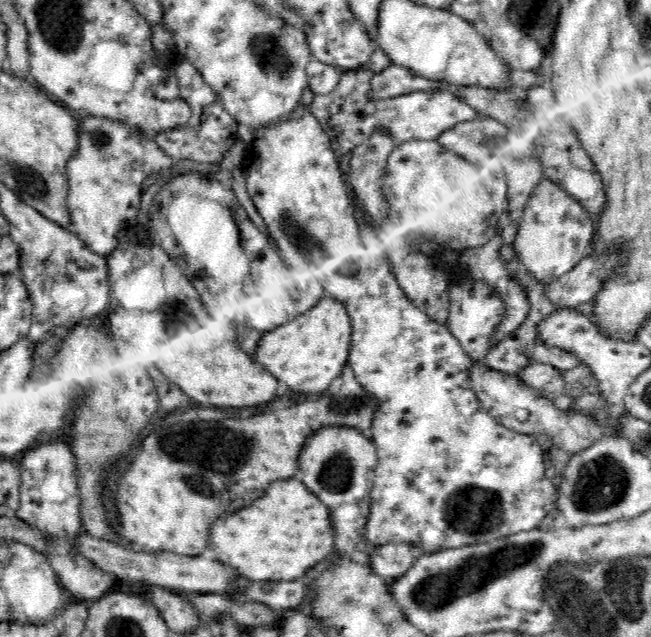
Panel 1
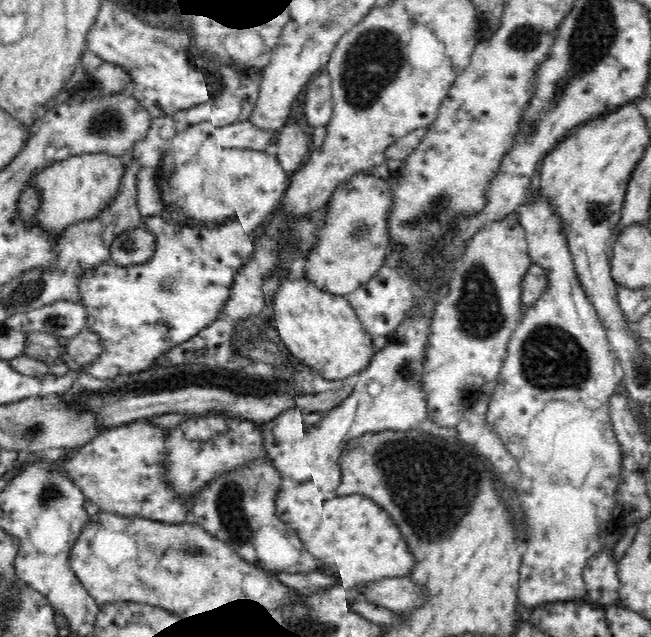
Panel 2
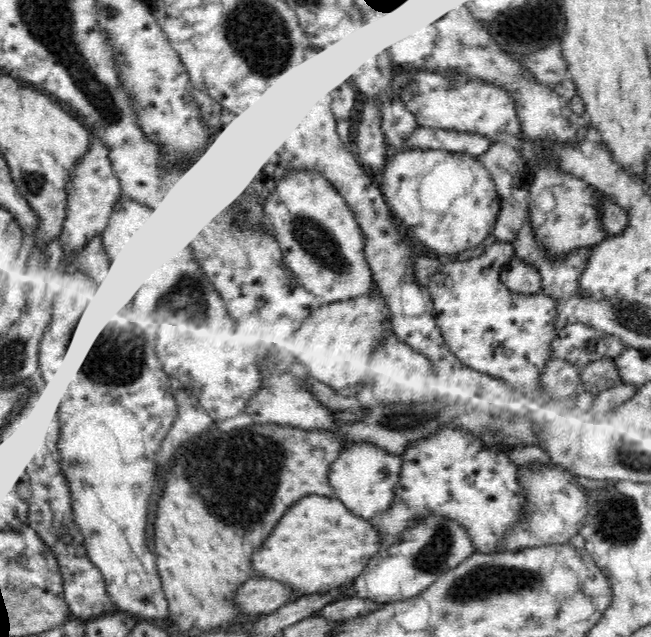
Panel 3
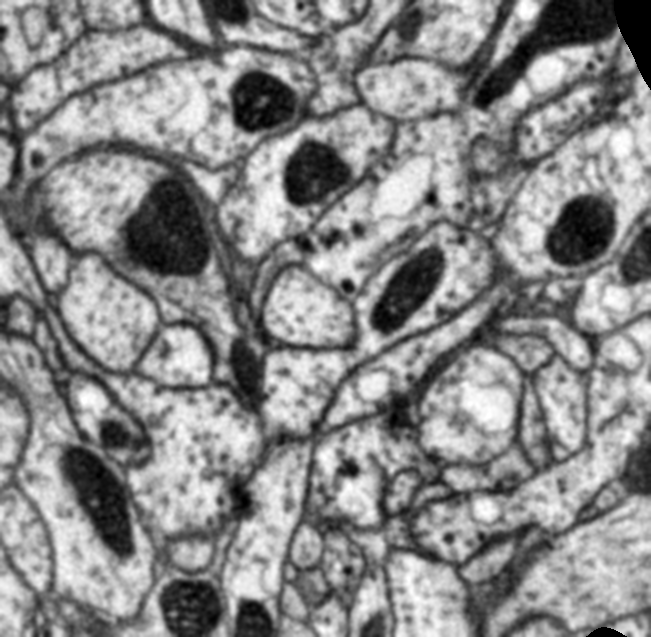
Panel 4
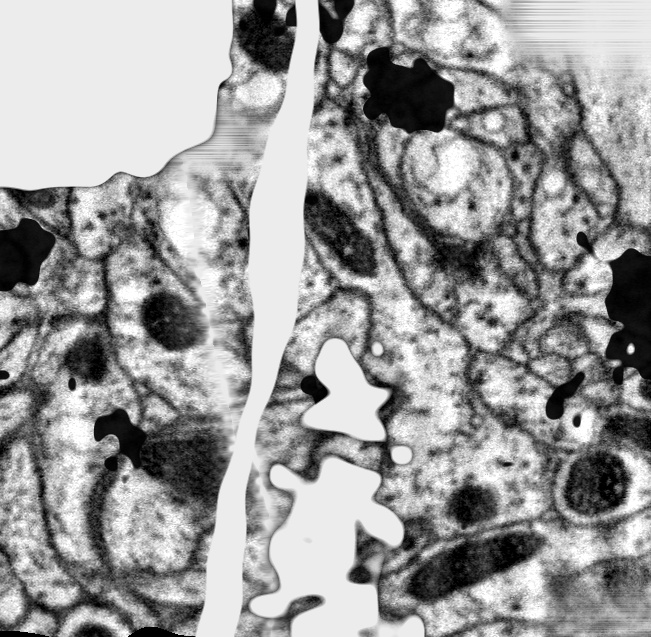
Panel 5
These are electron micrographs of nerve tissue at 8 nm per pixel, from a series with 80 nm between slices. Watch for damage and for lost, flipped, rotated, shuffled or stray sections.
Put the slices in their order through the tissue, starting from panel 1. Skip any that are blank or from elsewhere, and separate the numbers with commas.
1, 5, 4, 3, 2

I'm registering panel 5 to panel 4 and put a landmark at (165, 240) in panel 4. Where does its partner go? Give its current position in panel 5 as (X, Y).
(214, 474)

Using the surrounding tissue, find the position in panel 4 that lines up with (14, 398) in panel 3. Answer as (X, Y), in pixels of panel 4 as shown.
(194, 24)

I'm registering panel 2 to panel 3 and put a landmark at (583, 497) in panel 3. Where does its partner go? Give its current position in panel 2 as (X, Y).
(87, 466)

